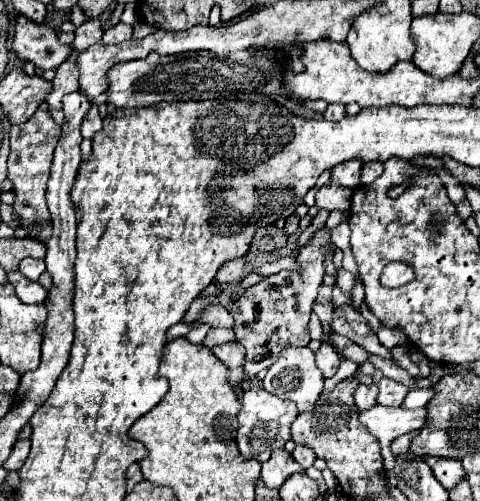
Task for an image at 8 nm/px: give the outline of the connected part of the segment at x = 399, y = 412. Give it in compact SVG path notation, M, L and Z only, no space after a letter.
M375 404L371 410L359 412L359 422L369 428L369 432L379 440L385 460L385 470L391 472L396 459L389 444L393 438L407 434L411 430L419 430L425 424L425 410L403 410L403 408L387 408Z

